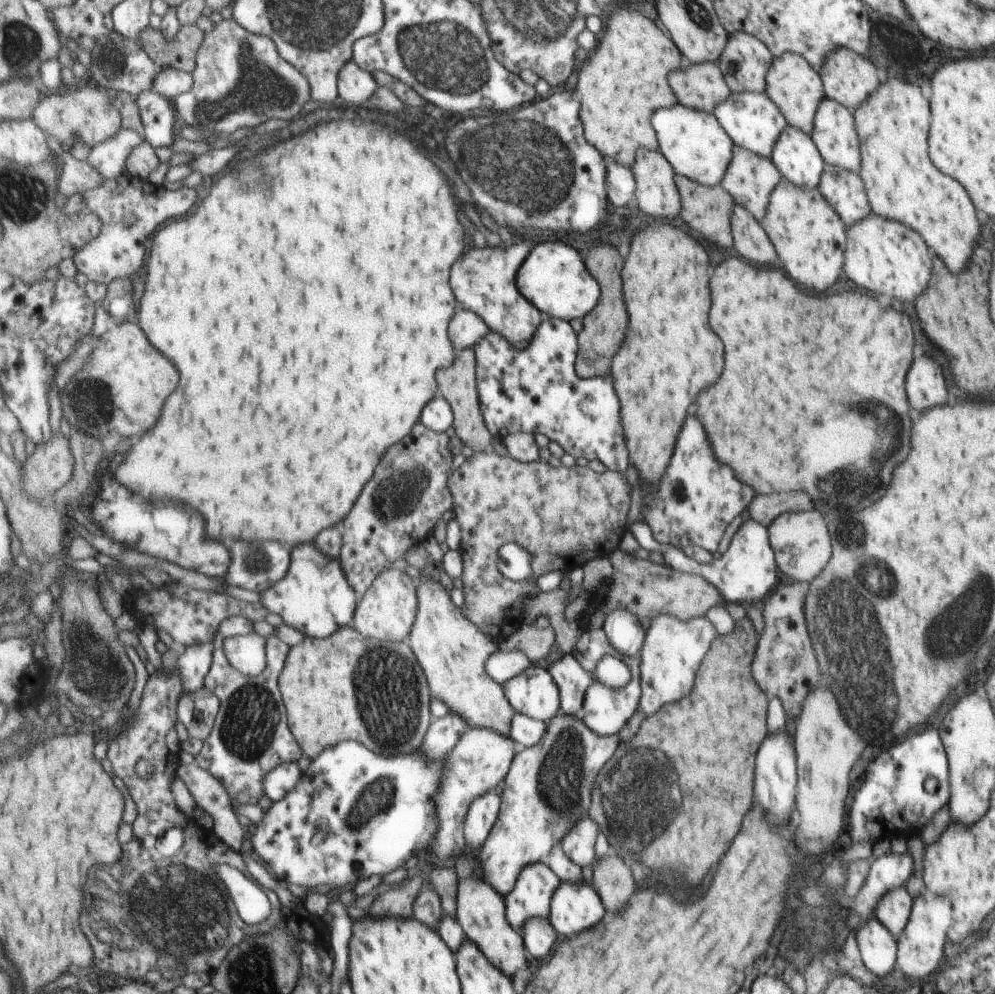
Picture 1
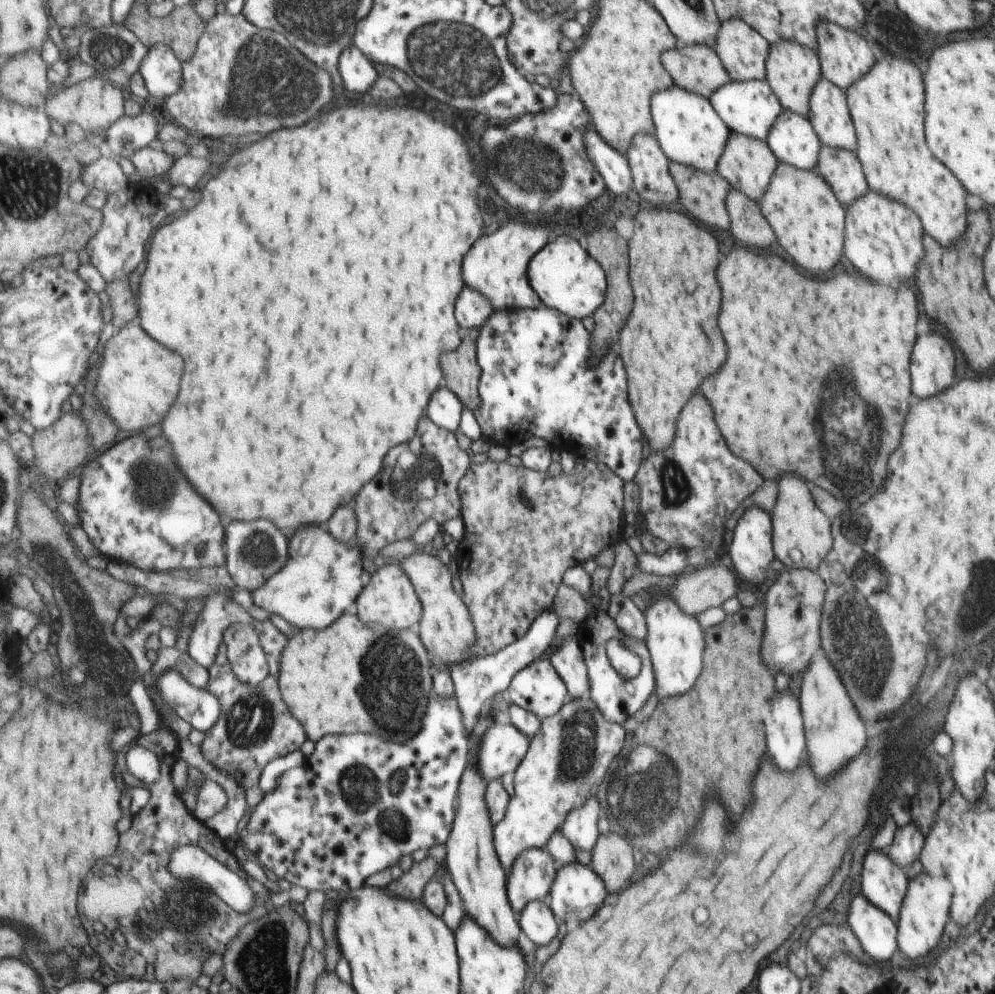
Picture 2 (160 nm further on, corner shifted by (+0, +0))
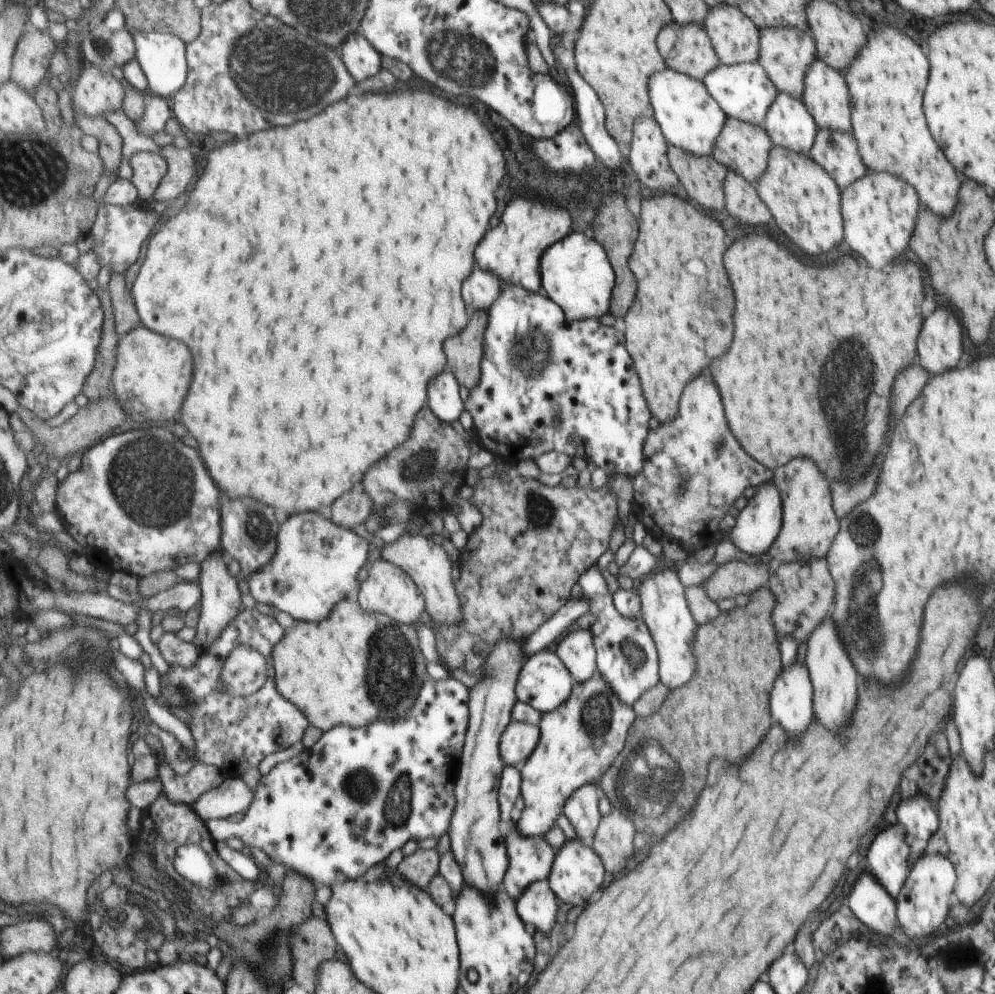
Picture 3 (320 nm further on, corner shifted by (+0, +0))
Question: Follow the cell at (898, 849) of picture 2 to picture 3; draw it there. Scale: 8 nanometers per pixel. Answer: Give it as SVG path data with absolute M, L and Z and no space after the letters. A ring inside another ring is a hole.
M914 789L915 794L901 799L894 810L896 823L907 836L928 840L938 829L938 814L934 804Z

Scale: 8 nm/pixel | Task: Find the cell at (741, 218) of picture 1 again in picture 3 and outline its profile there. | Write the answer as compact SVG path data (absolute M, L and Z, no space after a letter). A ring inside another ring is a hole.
M731 169L724 181L724 196L727 212L737 220L749 226L763 226L771 222L771 213L758 197L755 185Z

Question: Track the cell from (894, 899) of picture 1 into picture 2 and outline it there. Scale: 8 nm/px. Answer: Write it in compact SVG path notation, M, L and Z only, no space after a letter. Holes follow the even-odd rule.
M873 850L864 857L860 894L896 922L907 879L901 867L884 850Z

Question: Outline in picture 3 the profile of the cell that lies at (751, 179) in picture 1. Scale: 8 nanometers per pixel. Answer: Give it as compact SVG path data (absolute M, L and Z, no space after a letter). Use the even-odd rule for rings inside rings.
M726 116L712 148L712 157L721 164L728 166L733 172L741 175L750 183L755 184L767 164L769 149L772 141L763 126L743 122L741 119Z

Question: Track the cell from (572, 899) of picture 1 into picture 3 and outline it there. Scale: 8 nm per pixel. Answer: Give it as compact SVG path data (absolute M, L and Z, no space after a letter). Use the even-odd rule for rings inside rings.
M575 836L574 839L567 840L562 849L556 851L556 859L548 881L552 891L569 907L581 904L585 898L593 898L595 892L601 890L605 876L607 876L606 866L592 843Z

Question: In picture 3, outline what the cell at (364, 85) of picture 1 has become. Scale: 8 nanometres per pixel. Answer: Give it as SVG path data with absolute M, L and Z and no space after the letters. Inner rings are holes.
M361 31L349 35L339 46L339 50L344 63L348 66L352 76L357 78L357 82L369 76L375 76L382 69L382 54Z

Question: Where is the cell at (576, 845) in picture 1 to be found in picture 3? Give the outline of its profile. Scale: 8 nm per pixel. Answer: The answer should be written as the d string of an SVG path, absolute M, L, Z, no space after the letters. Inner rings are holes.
M584 784L566 802L564 814L575 828L576 836L593 843L602 821L597 784Z

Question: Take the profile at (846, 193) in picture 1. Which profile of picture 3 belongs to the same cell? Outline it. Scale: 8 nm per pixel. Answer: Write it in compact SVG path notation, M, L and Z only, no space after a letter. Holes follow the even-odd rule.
M817 129L807 154L833 179L839 190L867 172L859 160L856 140L851 132Z

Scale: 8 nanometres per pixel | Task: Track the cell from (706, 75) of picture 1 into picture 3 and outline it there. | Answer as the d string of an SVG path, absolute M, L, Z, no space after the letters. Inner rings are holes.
M675 21L665 25L665 30L661 30L661 38L656 38L656 46L661 46L661 54L665 54L665 62L676 71L689 75L694 79L702 78L719 65L715 48L708 37L708 33L699 23L689 23L680 25Z

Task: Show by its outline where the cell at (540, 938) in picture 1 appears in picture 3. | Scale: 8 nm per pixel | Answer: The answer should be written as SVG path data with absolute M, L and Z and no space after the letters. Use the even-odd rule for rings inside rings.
M548 880L534 882L524 893L516 900L520 917L525 924L532 924L535 930L541 932L549 932L555 926L557 920L557 912L559 912L559 904L557 904L558 896L552 891Z

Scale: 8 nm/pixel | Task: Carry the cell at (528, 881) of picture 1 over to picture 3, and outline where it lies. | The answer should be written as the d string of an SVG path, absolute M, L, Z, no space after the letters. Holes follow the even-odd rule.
M513 820L506 842L510 865L503 888L517 900L534 882L548 880L556 859L556 850L545 836L524 835Z

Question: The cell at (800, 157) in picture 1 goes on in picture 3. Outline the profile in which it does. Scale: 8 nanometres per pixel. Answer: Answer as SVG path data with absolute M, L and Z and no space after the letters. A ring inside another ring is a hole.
M776 91L762 122L775 146L807 154L815 140L818 126L801 99Z

